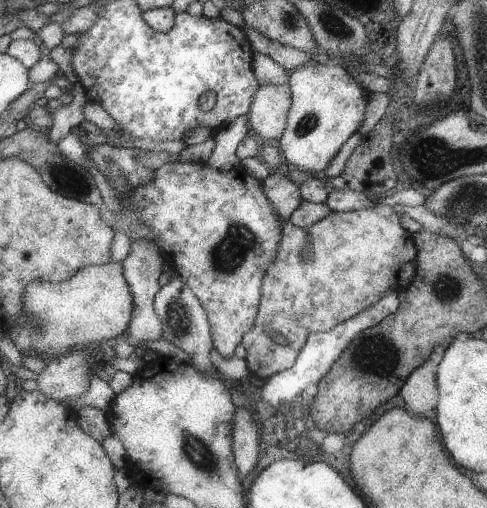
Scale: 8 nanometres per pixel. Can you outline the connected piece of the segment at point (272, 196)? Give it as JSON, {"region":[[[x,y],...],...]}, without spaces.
{"region":[[[284,168],[270,171],[263,179],[263,188],[280,224],[288,220],[288,216],[302,201],[298,185],[285,177]]]}

